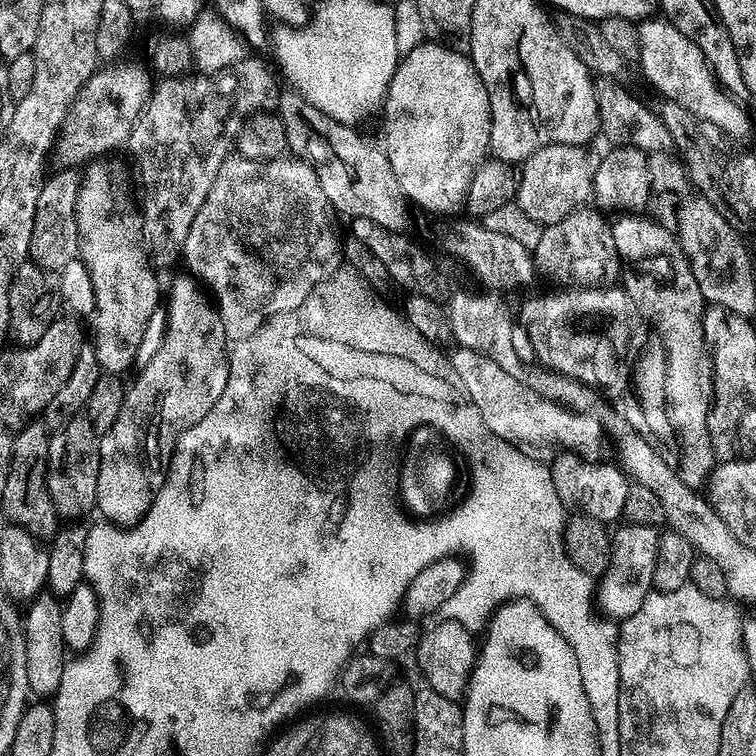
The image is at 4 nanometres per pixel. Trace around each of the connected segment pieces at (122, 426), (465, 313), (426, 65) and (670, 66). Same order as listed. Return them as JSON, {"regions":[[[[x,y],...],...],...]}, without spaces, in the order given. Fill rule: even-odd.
{"regions":[[[[183,275],[172,284],[169,328],[164,343],[158,354],[150,358],[150,366],[140,368],[140,378],[125,391],[118,422],[114,422],[112,429],[100,437],[96,508],[108,522],[135,522],[147,514],[157,490],[164,484],[168,463],[176,453],[180,435],[202,422],[202,418],[206,418],[206,414],[214,410],[214,406],[222,398],[222,392],[226,390],[230,344],[225,337],[220,315],[210,305],[209,299],[200,294],[197,281],[191,275]]],[[[477,290],[478,292],[456,292],[452,296],[452,301],[447,301],[448,317],[452,327],[452,340],[461,348],[478,350],[478,354],[486,354],[486,358],[491,358],[506,370],[506,374],[514,374],[518,379],[531,384],[533,388],[541,393],[547,393],[548,388],[552,388],[558,383],[555,375],[547,371],[531,372],[529,365],[514,354],[514,342],[512,341],[512,326],[514,323],[514,312],[507,308],[499,295],[488,290]]],[[[443,42],[414,46],[414,50],[401,55],[400,65],[394,70],[384,95],[383,112],[382,147],[390,158],[390,166],[394,166],[394,174],[398,174],[398,186],[402,186],[404,195],[415,207],[417,204],[428,212],[455,213],[455,208],[465,203],[471,180],[490,152],[490,98],[471,59]]],[[[645,18],[640,25],[640,58],[638,67],[644,76],[664,95],[665,101],[690,110],[698,118],[706,122],[714,122],[724,132],[737,134],[744,128],[744,116],[731,104],[722,91],[717,79],[712,75],[704,60],[704,55],[690,38],[686,38],[666,19]]]]}

